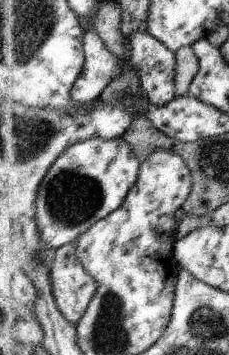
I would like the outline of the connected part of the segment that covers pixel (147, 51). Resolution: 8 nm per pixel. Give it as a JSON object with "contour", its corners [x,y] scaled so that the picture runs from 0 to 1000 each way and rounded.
{"contour":[[[585,93],[563,169],[620,228],[638,270],[672,296],[725,296],[764,273],[769,146],[651,93]]]}

